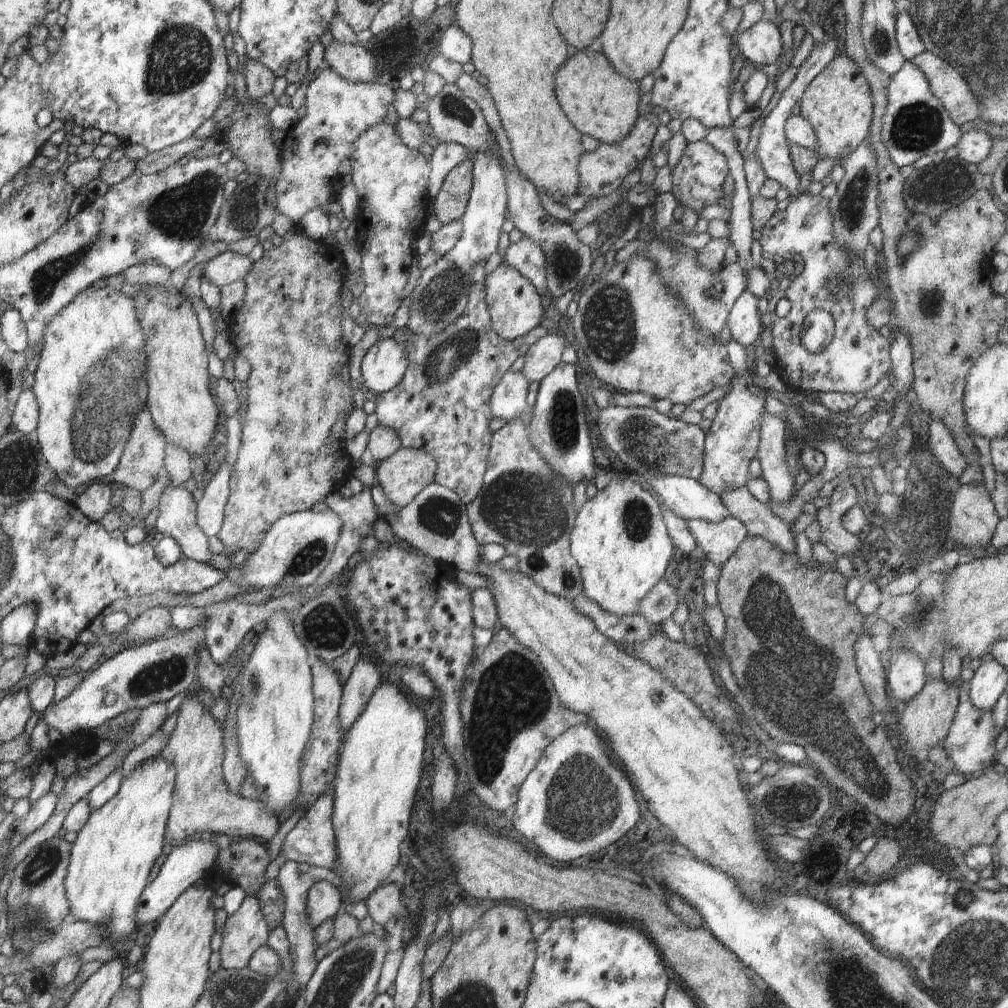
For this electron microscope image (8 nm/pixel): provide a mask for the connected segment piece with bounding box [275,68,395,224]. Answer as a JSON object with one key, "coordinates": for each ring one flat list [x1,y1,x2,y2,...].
{"coordinates":[[331,68,322,69,306,92,307,115,285,134,280,145,282,168,275,184,277,212,295,224,312,209,322,208,330,215,331,201,338,192,340,164,351,157,354,142,385,119,395,94,383,83,352,84]]}

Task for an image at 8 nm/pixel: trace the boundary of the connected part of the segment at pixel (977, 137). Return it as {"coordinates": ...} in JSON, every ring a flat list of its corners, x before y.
{"coordinates":[[980,126,965,134,962,133,956,145,956,150,958,150,958,158,964,160,964,162,980,164,988,158,988,154,992,152,992,147,992,136,984,131,983,126]]}

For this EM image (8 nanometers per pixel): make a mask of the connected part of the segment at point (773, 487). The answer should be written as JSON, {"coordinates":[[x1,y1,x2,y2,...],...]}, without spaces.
{"coordinates":[[765,412,760,424,761,439,757,448,762,476,768,483,770,503,784,504,792,498,795,478,790,476,784,462,786,424,780,417]]}

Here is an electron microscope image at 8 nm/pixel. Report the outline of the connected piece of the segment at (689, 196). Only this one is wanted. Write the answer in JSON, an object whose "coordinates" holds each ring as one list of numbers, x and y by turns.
{"coordinates":[[702,140,687,144,684,154,671,173,673,182,671,192,677,203,692,208,698,215,704,208,716,204,722,198,722,186,728,176,729,166,726,157,719,150,710,146,706,140]]}

